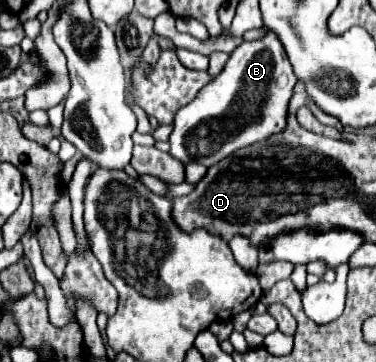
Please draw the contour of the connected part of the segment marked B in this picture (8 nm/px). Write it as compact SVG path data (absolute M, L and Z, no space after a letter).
M273 30L263 38L243 42L227 60L223 72L207 84L193 102L179 108L169 136L169 154L187 162L213 166L235 150L277 134L287 124L287 106L297 78Z

